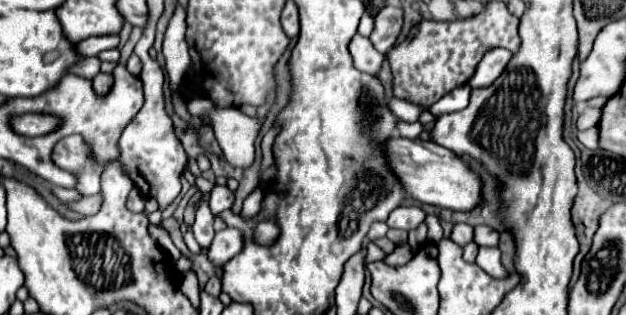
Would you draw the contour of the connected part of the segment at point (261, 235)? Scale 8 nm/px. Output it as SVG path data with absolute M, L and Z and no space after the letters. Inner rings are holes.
M262 222L256 228L256 238L260 240L260 244L272 244L278 236L278 228L274 226L274 222Z

